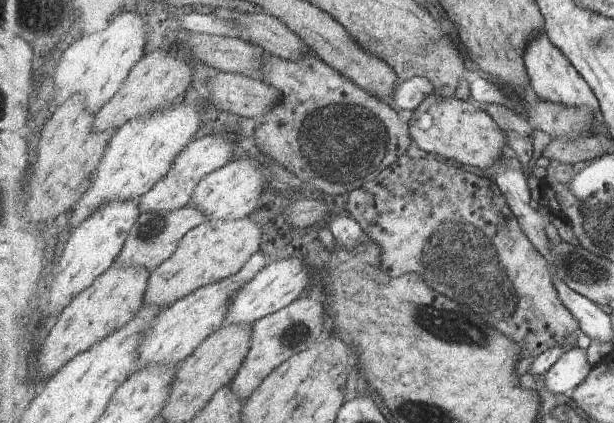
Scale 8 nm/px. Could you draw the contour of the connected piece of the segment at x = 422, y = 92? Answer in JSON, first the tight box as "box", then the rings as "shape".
{"box":[390,76,436,111],"shape":[[[415,76],[399,83],[391,94],[390,103],[396,109],[415,111],[428,96],[436,92],[436,86],[429,78]]]}

